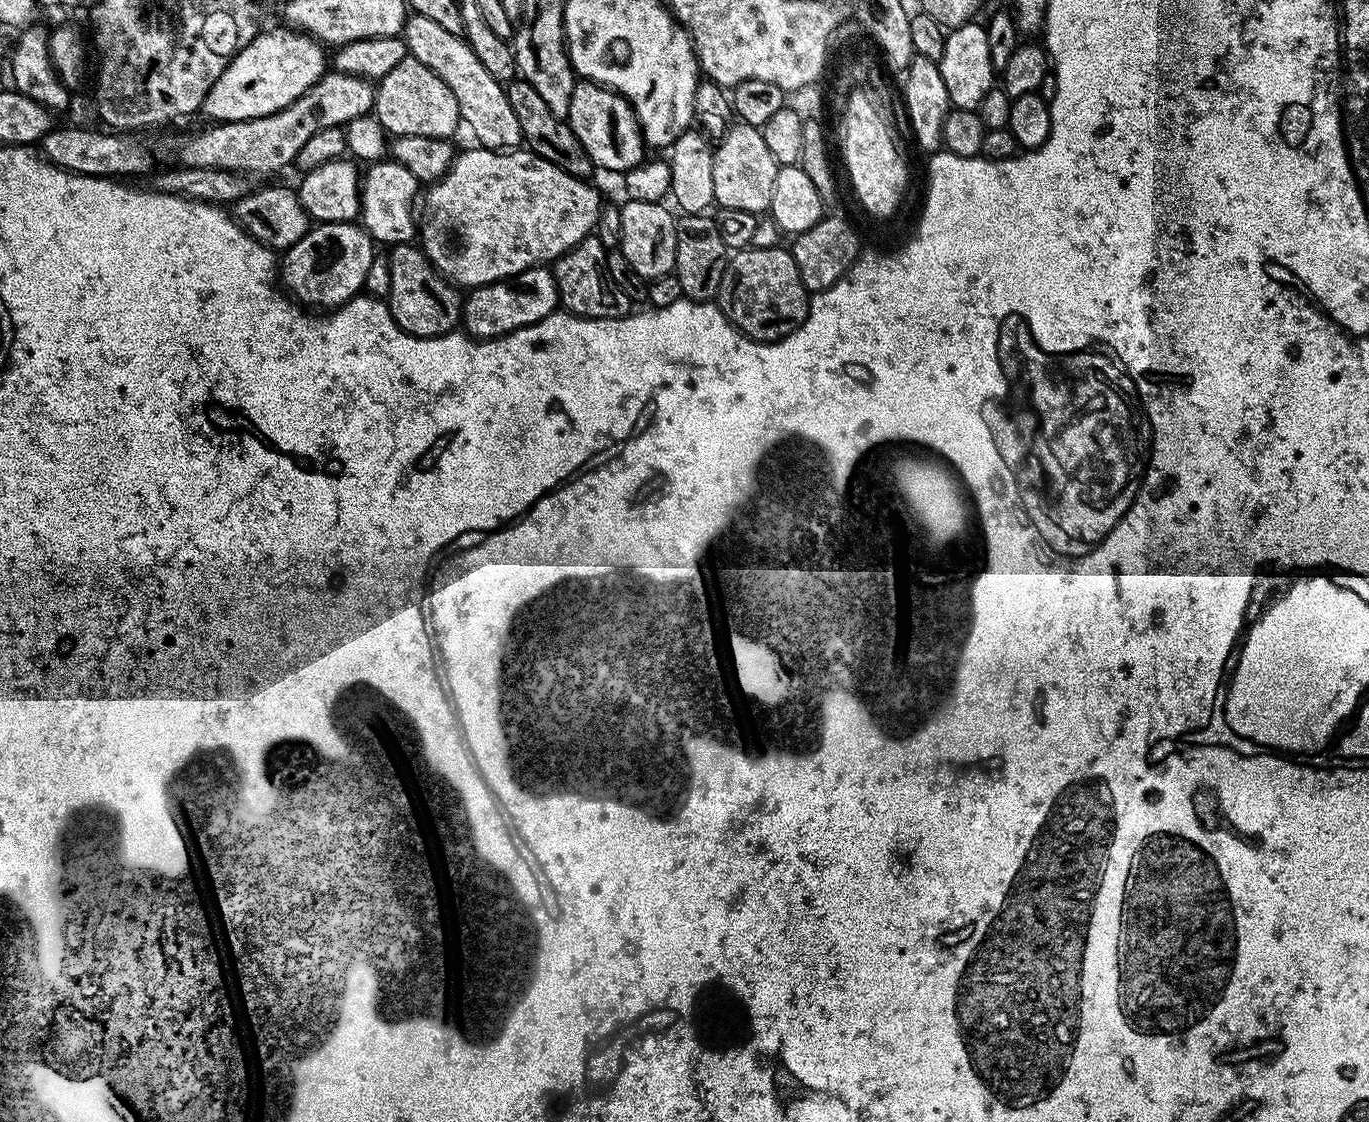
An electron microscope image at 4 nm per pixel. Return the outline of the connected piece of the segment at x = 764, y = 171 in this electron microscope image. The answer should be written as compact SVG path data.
M736 122L719 137L719 140L720 145L717 143L712 153L715 203L730 210L767 213L770 194L774 194L774 178L778 165L774 154L770 154L770 149L766 147L766 138L762 138L759 128Z

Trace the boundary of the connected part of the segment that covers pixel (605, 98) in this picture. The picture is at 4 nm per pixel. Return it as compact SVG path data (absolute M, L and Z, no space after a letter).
M577 83L574 94L570 94L570 110L566 119L597 169L623 174L644 163L646 145L644 133L640 131L640 120L631 102L619 92L613 92L603 84Z

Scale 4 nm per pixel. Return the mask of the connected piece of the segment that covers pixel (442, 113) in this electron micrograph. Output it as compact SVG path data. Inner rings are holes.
M411 54L380 78L375 90L374 115L389 137L418 134L418 138L447 140L455 137L456 127L461 127L458 98L454 98L450 86L446 86L446 82L442 82L430 66L422 66L422 62L415 60Z

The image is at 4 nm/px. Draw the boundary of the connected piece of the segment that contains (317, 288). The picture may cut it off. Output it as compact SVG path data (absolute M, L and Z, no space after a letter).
M320 222L309 227L308 233L293 248L283 253L282 284L284 276L283 287L301 305L317 304L324 308L320 310L335 310L363 289L370 262L377 254L372 237L359 223Z

